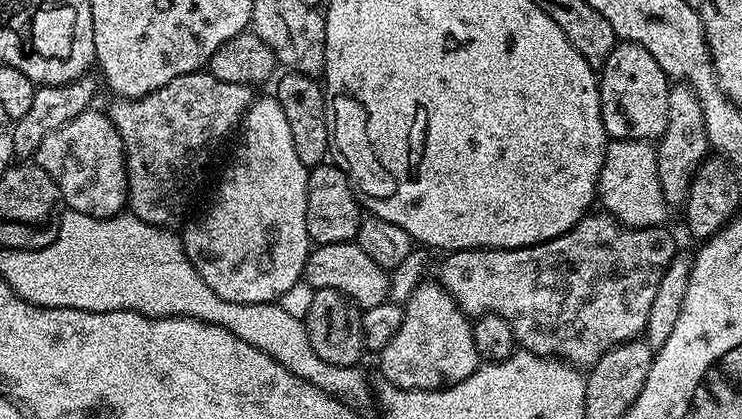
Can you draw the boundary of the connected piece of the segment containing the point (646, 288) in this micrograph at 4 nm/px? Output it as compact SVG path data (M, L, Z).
M596 211L566 234L531 248L463 248L460 252L448 252L439 281L469 318L488 312L506 318L523 351L562 360L581 370L591 369L602 354L643 333L662 274L666 274L666 266L670 266L678 251L667 227L628 228L607 212Z

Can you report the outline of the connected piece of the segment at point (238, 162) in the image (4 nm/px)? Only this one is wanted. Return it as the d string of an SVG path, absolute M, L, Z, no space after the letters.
M268 94L261 98L253 99L252 105L244 112L244 119L238 128L240 141L236 144L236 153L232 156L232 161L228 164L228 169L220 176L220 185L216 188L216 193L212 196L212 201L208 204L208 209L182 232L184 249L191 264L202 275L202 280L218 294L220 298L230 302L242 302L243 304L253 304L262 302L263 304L277 301L286 290L292 288L294 284L301 281L304 274L304 267L308 261L310 251L310 241L306 230L306 202L308 201L308 173L310 169L304 165L302 158L294 151L294 137L290 134L290 125L286 122L286 114L282 111L282 106L276 100L275 95Z

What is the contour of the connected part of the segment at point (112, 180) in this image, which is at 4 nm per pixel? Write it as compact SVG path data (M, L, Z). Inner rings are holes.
M84 110L48 134L36 151L34 162L54 178L71 211L108 220L119 215L127 205L128 172L121 135L111 117L97 110Z

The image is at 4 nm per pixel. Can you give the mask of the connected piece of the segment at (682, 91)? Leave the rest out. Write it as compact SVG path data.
M676 82L668 89L670 94L670 114L666 130L655 145L658 162L658 180L662 182L662 192L669 205L683 206L688 201L690 182L700 168L700 163L709 155L710 145L706 134L704 110L693 88L683 82Z

